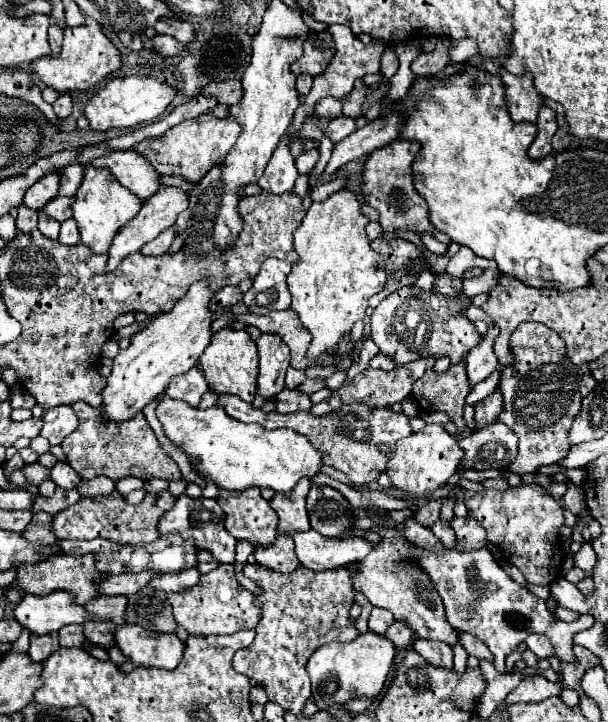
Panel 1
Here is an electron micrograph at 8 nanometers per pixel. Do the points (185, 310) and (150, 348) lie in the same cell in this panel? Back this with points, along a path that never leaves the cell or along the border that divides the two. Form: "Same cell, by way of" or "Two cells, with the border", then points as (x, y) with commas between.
Same cell, by way of (151, 349)

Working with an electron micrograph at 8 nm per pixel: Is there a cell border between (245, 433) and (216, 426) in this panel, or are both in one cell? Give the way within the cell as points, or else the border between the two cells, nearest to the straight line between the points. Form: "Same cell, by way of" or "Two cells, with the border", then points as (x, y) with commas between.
Same cell, by way of (231, 436)

